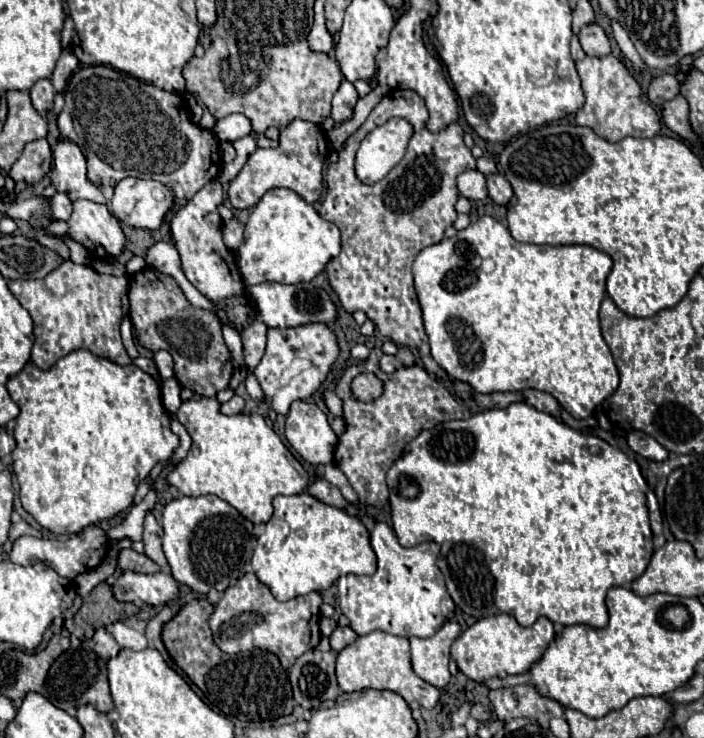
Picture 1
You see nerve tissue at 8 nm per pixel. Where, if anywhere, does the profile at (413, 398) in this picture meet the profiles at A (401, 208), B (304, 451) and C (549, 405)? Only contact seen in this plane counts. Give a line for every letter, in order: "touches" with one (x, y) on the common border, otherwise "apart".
A: touches (425, 369)
B: touches (335, 449)
C: apart

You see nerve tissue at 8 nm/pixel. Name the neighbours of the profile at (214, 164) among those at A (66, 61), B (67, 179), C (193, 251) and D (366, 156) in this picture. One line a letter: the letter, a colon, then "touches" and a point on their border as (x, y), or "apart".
A: touches (69, 78)
B: touches (84, 157)
C: touches (202, 187)
D: apart

